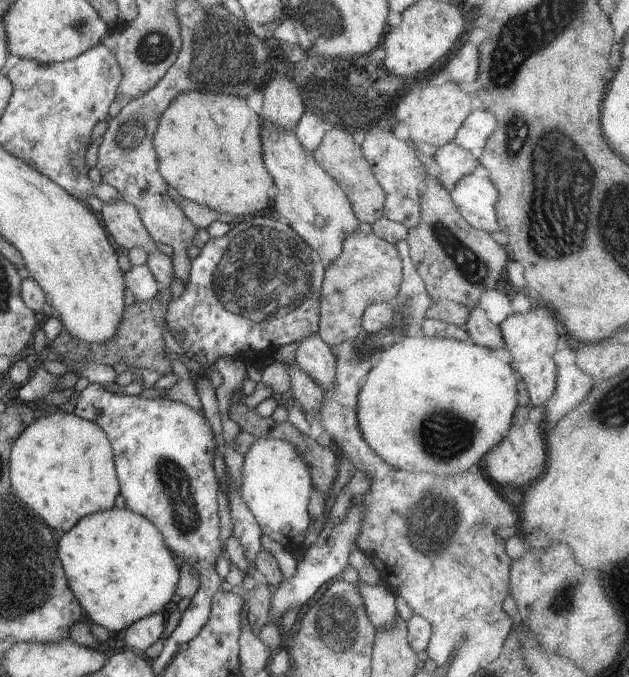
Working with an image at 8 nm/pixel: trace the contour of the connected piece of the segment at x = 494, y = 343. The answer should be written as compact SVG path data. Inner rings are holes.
M481 307L470 309L470 314L464 327L468 331L469 340L472 343L490 349L505 348L505 340L501 334L500 327L486 317L486 312Z

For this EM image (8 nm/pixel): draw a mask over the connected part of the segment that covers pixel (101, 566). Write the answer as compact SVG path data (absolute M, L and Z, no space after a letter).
M112 508L81 518L58 540L58 558L64 566L68 586L82 606L89 623L104 626L109 632L120 632L137 620L151 614L167 614L172 608L172 596L180 580L180 570L174 552L166 546L162 532L144 516L128 508Z

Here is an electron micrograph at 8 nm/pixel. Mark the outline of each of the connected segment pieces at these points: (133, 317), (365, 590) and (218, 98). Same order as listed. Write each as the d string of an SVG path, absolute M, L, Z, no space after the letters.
M156 297L148 300L137 300L132 305L126 306L122 314L122 322L116 334L102 344L86 343L63 330L54 340L50 340L47 348L53 352L58 361L70 364L86 364L95 362L106 366L116 366L118 362L124 361L128 369L134 372L150 370L158 372L161 376L172 373L172 360L166 356L168 347L164 342L163 330L166 324L167 304L162 304Z
M363 581L358 582L360 596L366 604L366 614L375 626L376 630L390 628L398 616L395 605L395 593L380 583L378 585L368 585Z
M207 92L178 94L158 123L154 133L154 148L158 156L158 170L167 185L182 198L207 206L219 213L250 216L262 212L274 191L274 182L263 163L261 118L248 104L246 98Z

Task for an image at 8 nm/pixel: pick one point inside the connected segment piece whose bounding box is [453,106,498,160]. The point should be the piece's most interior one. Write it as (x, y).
(473, 135)

